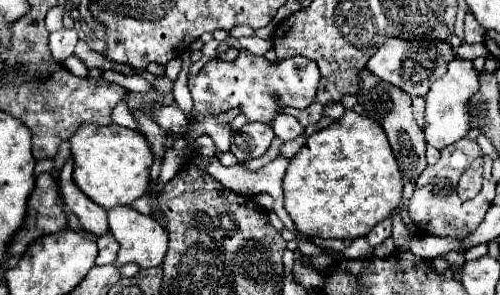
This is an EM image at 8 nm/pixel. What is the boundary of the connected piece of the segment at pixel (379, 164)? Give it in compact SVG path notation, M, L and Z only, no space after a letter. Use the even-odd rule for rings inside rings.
M346 109L342 119L312 133L306 145L290 159L282 189L284 207L300 233L320 239L356 239L368 235L374 225L388 219L392 209L400 203L402 173L388 145L384 129L380 129L376 121L358 115L352 109Z

